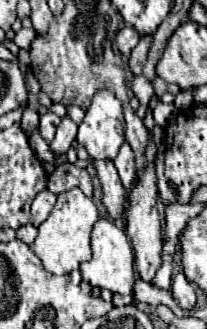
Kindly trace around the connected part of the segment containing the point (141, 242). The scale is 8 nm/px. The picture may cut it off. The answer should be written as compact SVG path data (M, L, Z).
M150 140L148 148L146 148L146 158L148 158L148 168L144 170L144 174L140 176L140 182L136 186L132 186L128 202L128 222L126 222L126 234L132 242L134 248L134 264L136 270L140 274L140 278L148 284L154 284L154 276L158 272L158 268L162 266L162 224L160 224L160 216L158 216L158 208L156 208L156 172L154 172L154 154L156 148Z

